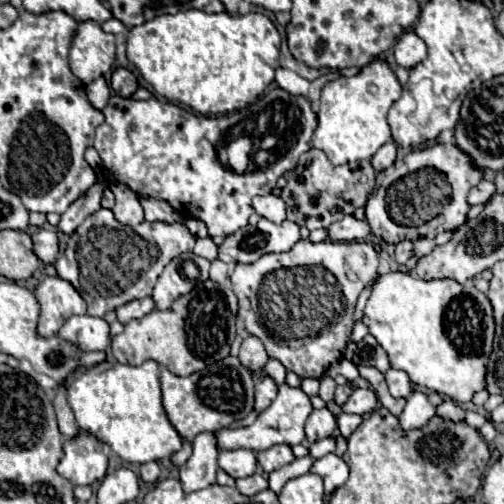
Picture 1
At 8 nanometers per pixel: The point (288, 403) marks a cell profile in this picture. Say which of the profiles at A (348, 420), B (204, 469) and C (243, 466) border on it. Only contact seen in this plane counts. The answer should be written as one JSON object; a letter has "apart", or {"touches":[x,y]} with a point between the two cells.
{"A":"apart","B":{"touches":[214,442]},"C":{"touches":[238,449]}}

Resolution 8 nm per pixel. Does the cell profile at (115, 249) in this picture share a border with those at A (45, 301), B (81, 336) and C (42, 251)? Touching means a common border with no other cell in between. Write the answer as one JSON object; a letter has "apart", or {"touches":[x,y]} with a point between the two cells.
{"A":{"touches":[74,288]},"B":{"touches":[94,316]},"C":{"touches":[56,258]}}

